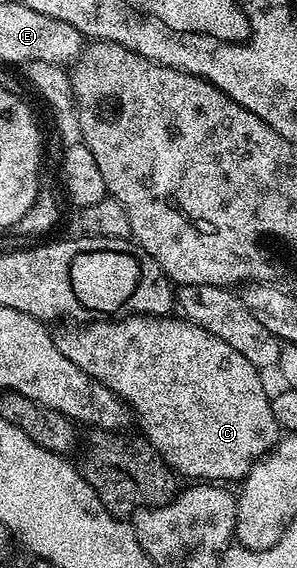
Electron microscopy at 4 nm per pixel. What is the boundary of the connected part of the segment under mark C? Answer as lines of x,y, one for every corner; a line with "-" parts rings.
129,315
123,321
112,321
116,319
94,319
91,325
78,325
75,329
66,329
62,334
57,334
58,349
68,359
72,359
72,363
76,363
76,367
80,367
80,371
84,371
90,376
91,381
108,387
119,397
121,401
126,402
127,406
132,410
136,421
143,425
140,429
141,436
149,441
150,446
157,451
167,465
174,470
179,478
197,479
202,483
230,483
226,481
241,482
246,474
257,461
261,461
280,440
280,430
276,419
272,415
272,407
270,406
271,394
266,393
266,385
262,382
263,375
260,369
254,366
244,357
240,355
235,348
230,347
228,343
224,343
223,339
217,338
216,335
209,334
204,327
200,327
193,322
183,319
178,315
167,315
165,317
156,317
153,315

